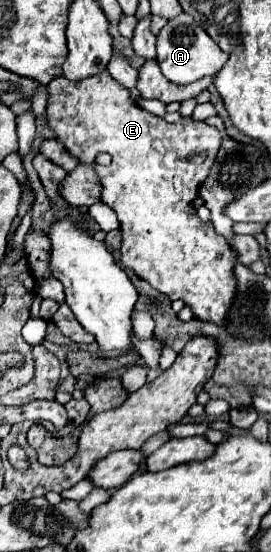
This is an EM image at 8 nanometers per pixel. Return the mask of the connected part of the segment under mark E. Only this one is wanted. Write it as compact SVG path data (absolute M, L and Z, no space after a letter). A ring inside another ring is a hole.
M107 70L77 82L65 78L63 74L53 78L53 82L47 84L47 122L55 132L57 142L61 142L81 164L91 166L97 172L103 188L101 202L111 206L121 222L121 264L147 280L159 292L169 294L171 300L181 298L187 306L193 308L197 318L223 324L235 296L235 254L227 240L221 238L221 234L217 234L211 224L205 224L197 216L193 206L197 190L203 178L207 178L219 150L219 130L195 118L181 118L177 124L169 124L163 118L153 116L151 112L137 106L129 90L121 86ZM99 152L109 152L113 156L109 166L95 162Z

